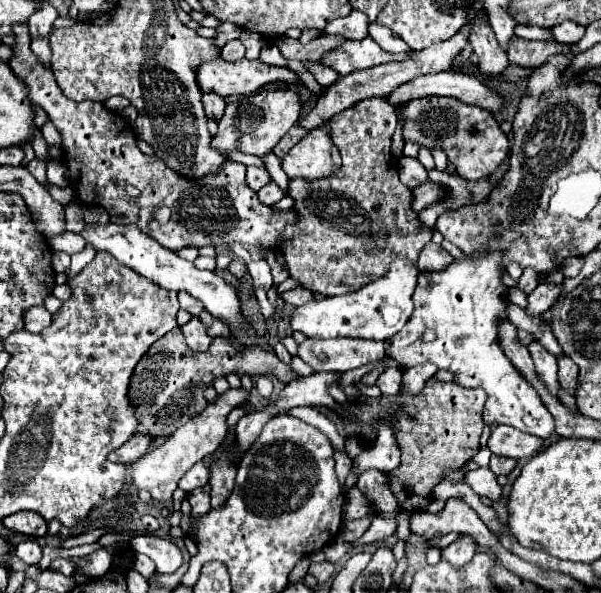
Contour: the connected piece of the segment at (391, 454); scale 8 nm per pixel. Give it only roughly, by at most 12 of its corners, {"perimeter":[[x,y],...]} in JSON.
{"perimeter":[[384,420],[374,446],[354,458],[360,476],[390,472],[400,462],[398,444]]}

